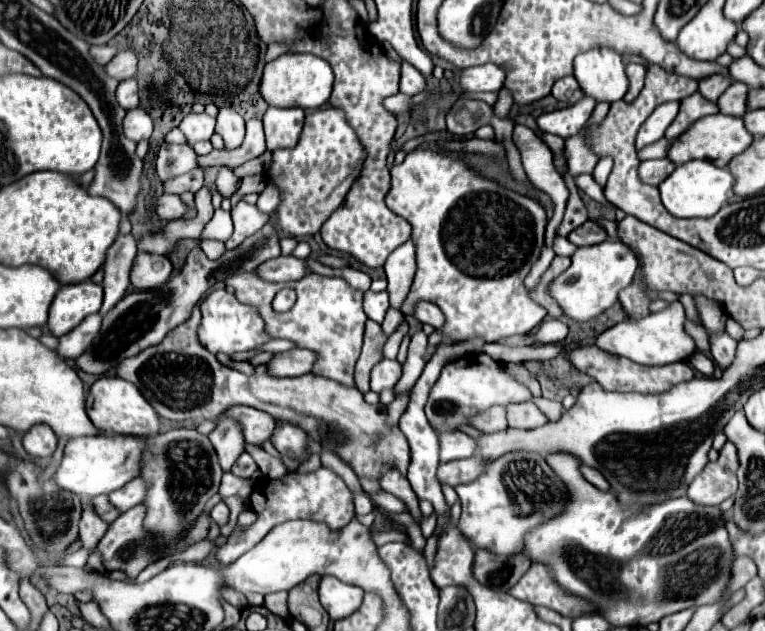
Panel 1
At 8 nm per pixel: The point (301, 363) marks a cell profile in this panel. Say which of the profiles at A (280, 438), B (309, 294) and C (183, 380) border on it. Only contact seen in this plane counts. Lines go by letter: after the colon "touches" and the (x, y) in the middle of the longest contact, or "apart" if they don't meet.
A: apart
B: touches (313, 351)
C: touches (285, 376)

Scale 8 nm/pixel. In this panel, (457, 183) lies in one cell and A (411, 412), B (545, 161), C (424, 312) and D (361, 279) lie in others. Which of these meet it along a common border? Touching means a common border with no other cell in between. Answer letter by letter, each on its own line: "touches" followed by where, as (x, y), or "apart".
A: touches (470, 339)
B: touches (544, 232)
C: touches (435, 305)
D: apart

